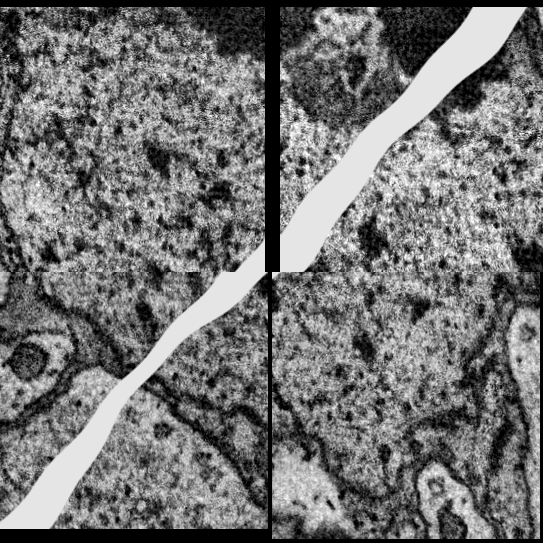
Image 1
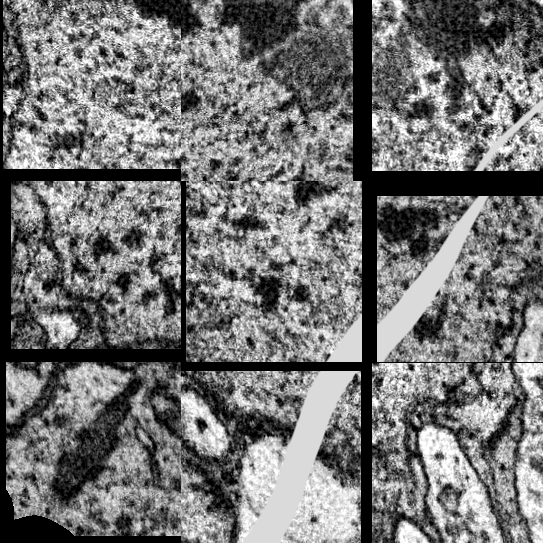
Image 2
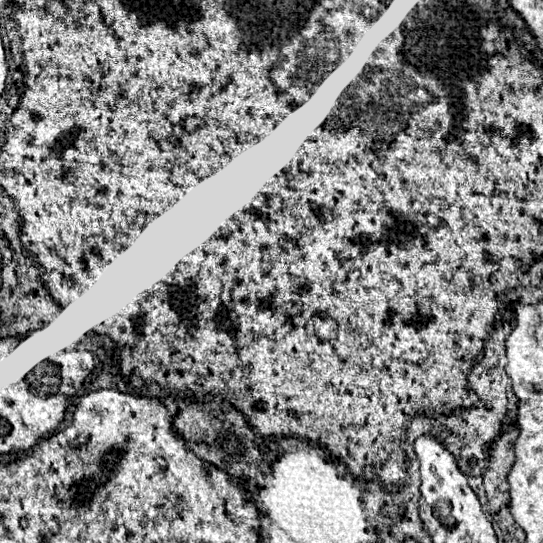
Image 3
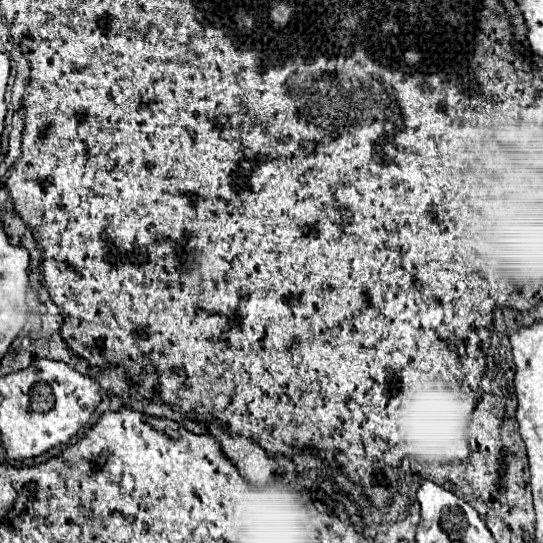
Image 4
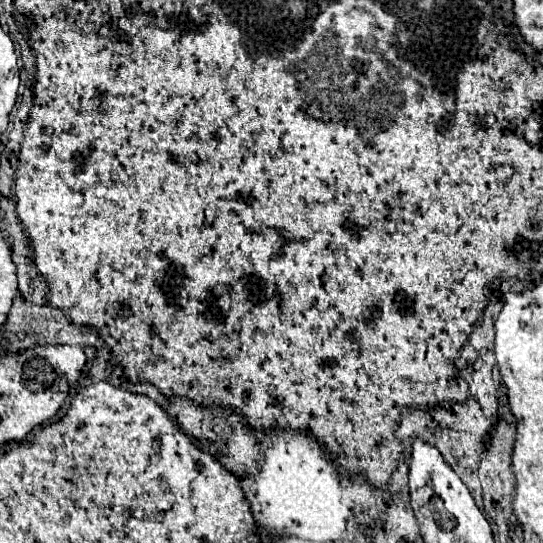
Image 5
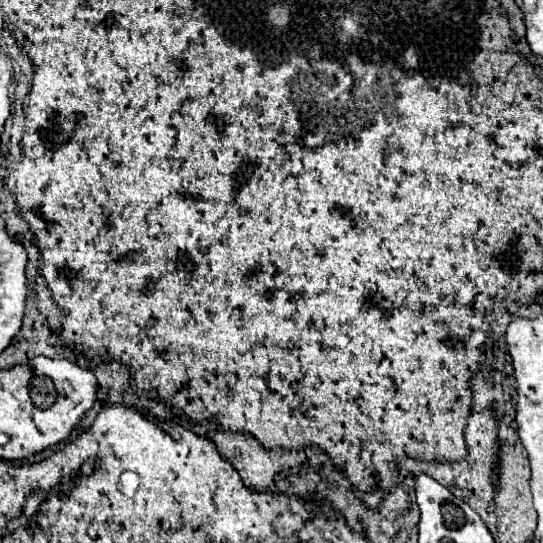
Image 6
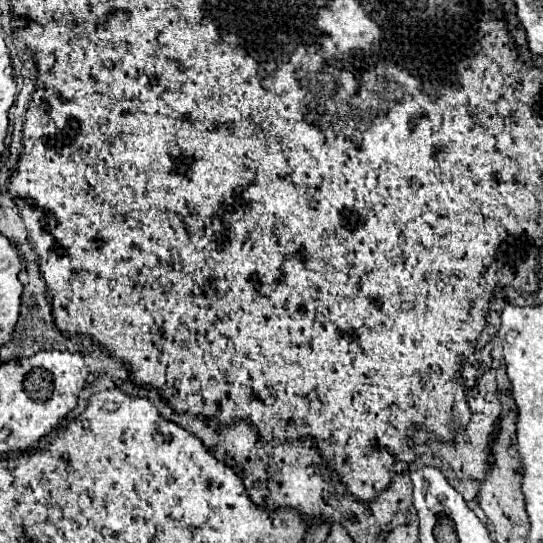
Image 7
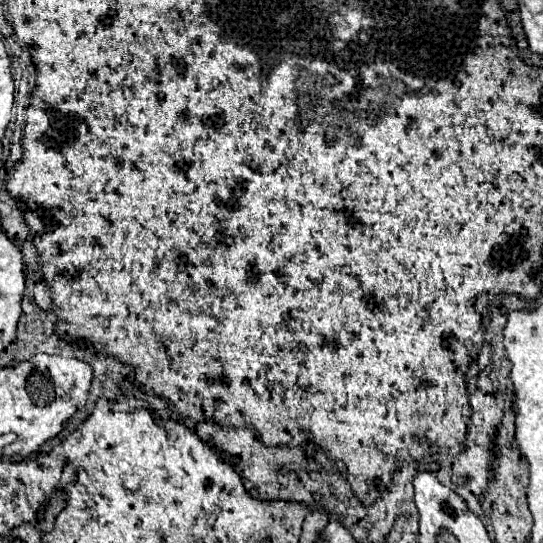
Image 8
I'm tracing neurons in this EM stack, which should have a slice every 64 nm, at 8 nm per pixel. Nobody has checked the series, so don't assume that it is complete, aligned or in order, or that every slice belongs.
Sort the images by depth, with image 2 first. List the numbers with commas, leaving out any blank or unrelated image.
2, 3, 5, 1, 7, 8, 6, 4

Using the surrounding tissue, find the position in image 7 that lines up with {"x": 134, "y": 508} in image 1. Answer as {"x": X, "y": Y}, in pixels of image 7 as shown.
{"x": 130, "y": 515}

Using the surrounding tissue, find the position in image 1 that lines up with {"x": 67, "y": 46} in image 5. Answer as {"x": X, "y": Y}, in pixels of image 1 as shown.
{"x": 51, "y": 45}

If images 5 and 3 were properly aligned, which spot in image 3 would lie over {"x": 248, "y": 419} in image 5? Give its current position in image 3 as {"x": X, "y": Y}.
{"x": 258, "y": 430}

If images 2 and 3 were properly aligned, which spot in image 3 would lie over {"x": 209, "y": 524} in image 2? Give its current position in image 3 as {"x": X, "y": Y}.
{"x": 231, "y": 532}

